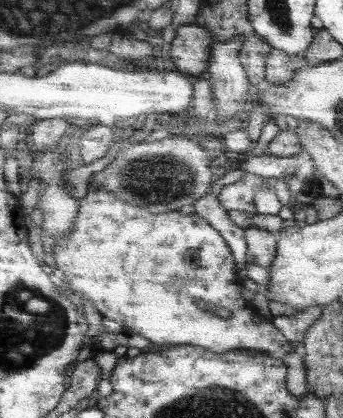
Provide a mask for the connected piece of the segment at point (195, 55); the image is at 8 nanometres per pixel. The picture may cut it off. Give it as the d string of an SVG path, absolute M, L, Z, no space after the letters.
M184 24L176 30L169 55L179 72L205 77L212 58L213 42L213 33L207 27Z

